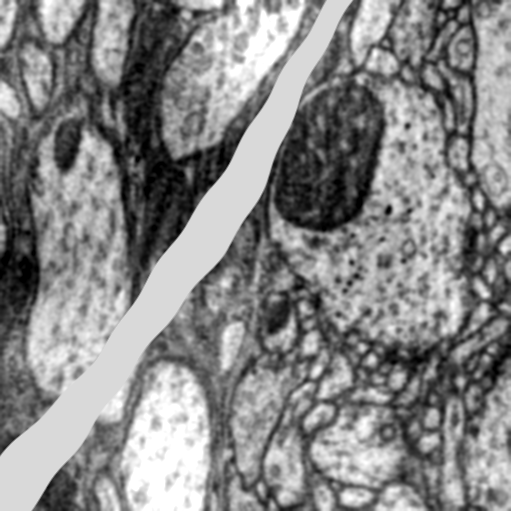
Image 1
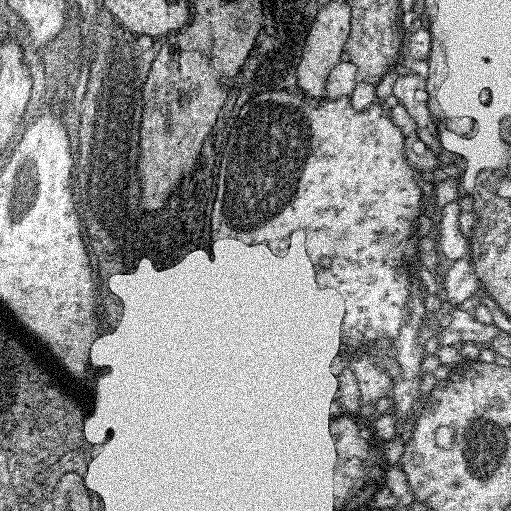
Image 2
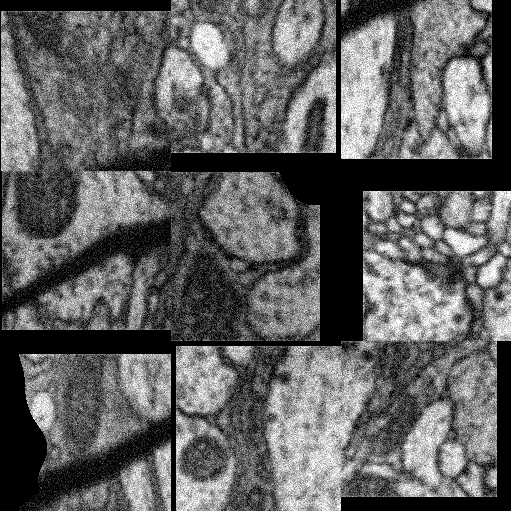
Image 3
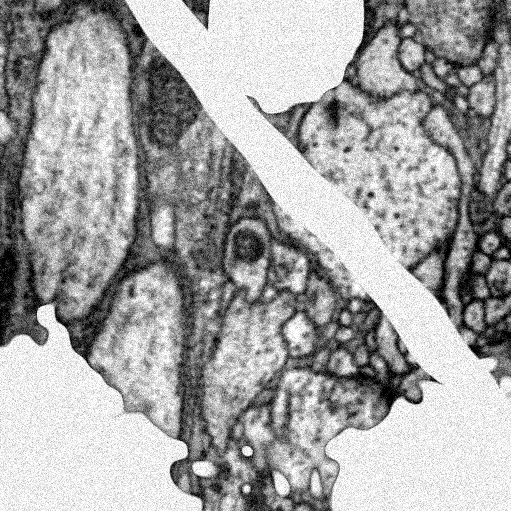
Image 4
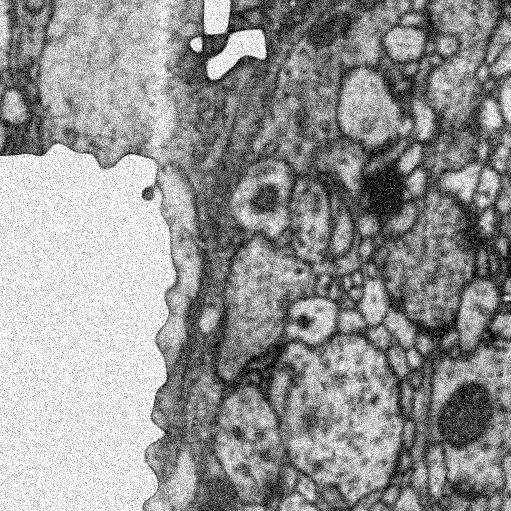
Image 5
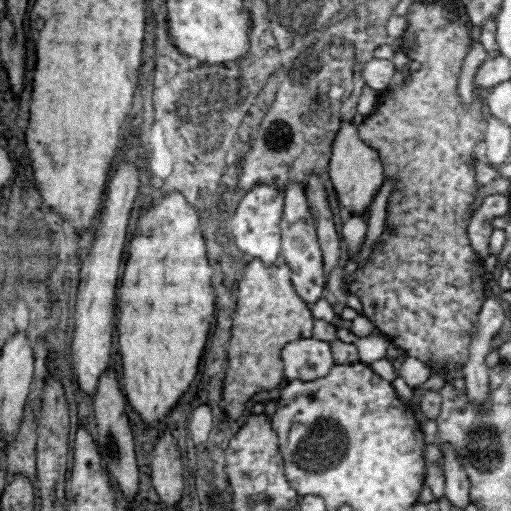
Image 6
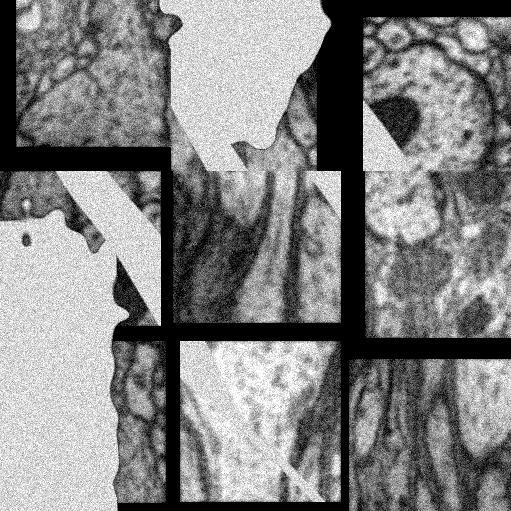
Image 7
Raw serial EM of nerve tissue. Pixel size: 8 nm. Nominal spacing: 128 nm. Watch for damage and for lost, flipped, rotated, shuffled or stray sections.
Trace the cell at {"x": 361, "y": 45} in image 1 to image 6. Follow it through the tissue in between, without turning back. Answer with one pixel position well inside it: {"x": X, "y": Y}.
{"x": 356, "y": 170}

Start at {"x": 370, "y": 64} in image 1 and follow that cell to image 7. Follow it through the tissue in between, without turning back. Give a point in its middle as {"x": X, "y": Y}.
{"x": 65, "y": 68}

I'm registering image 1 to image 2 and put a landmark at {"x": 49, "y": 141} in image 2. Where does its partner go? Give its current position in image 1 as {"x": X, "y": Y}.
{"x": 83, "y": 83}

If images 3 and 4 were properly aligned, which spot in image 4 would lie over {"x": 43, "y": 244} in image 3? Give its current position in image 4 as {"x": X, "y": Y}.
{"x": 339, "y": 162}

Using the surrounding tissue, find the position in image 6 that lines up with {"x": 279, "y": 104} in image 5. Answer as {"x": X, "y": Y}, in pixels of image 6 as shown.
{"x": 267, "y": 140}

